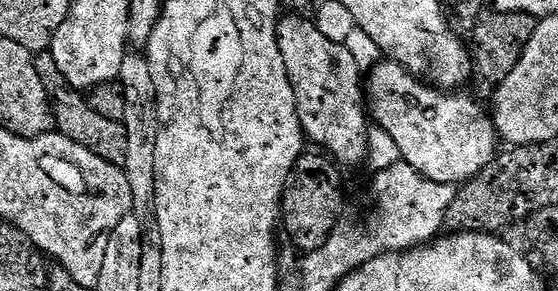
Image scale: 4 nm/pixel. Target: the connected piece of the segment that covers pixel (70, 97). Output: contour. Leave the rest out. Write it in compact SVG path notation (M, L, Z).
M50 50L35 55L35 68L38 76L41 77L41 82L45 85L45 93L49 93L55 118L54 130L58 134L69 137L69 141L77 141L77 145L89 149L89 153L97 153L97 157L121 165L125 161L128 146L125 125L122 122L109 121L109 117L101 117L101 113L89 109L86 94L76 91L69 85L69 81L65 81L65 77L61 77L61 69L57 69L57 61L53 61Z

